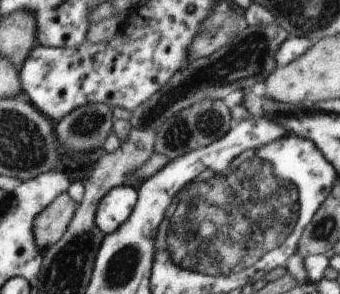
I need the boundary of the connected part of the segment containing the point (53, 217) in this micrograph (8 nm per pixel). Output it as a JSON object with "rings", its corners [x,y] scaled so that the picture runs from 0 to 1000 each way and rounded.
{"rings":[[[197,653],[171,663],[97,755],[100,823],[109,847],[129,854],[159,837],[194,789],[229,697],[203,670]]]}

